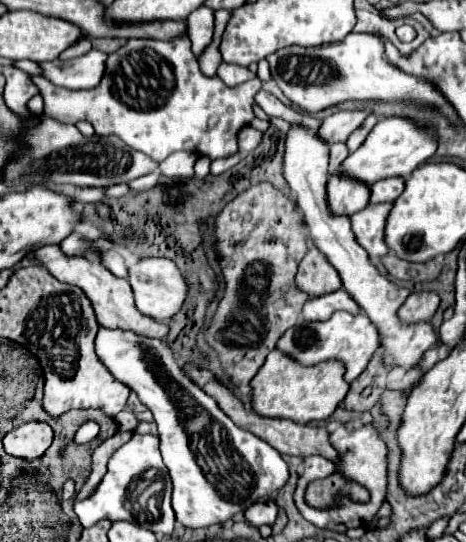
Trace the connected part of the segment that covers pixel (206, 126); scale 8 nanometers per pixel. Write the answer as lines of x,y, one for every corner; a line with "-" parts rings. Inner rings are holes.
130,39
116,53
108,55
106,73
98,87
86,91
70,91
50,83
46,77
32,77
44,99
44,113
60,123
76,123
86,119
94,125
98,135
116,135
132,149
138,149
154,161
164,161
174,151
192,151
196,155
208,155
210,159
222,159
238,153
238,131
256,117
254,95
260,91
260,79
254,77
238,87
228,87
214,75
206,77
194,53
190,51
190,39
186,41
154,41
154,39

